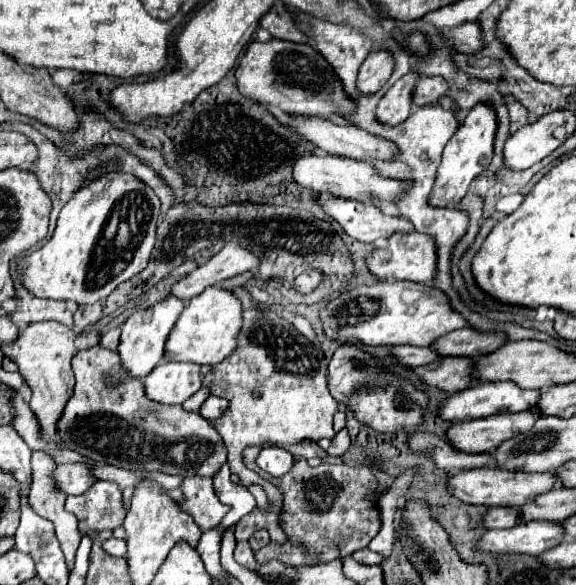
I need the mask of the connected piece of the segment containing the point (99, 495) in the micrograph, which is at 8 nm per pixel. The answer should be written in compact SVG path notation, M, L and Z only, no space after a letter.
M95 481L85 495L67 497L65 509L79 519L79 529L117 529L123 525L127 505L123 503L123 489L111 481Z

